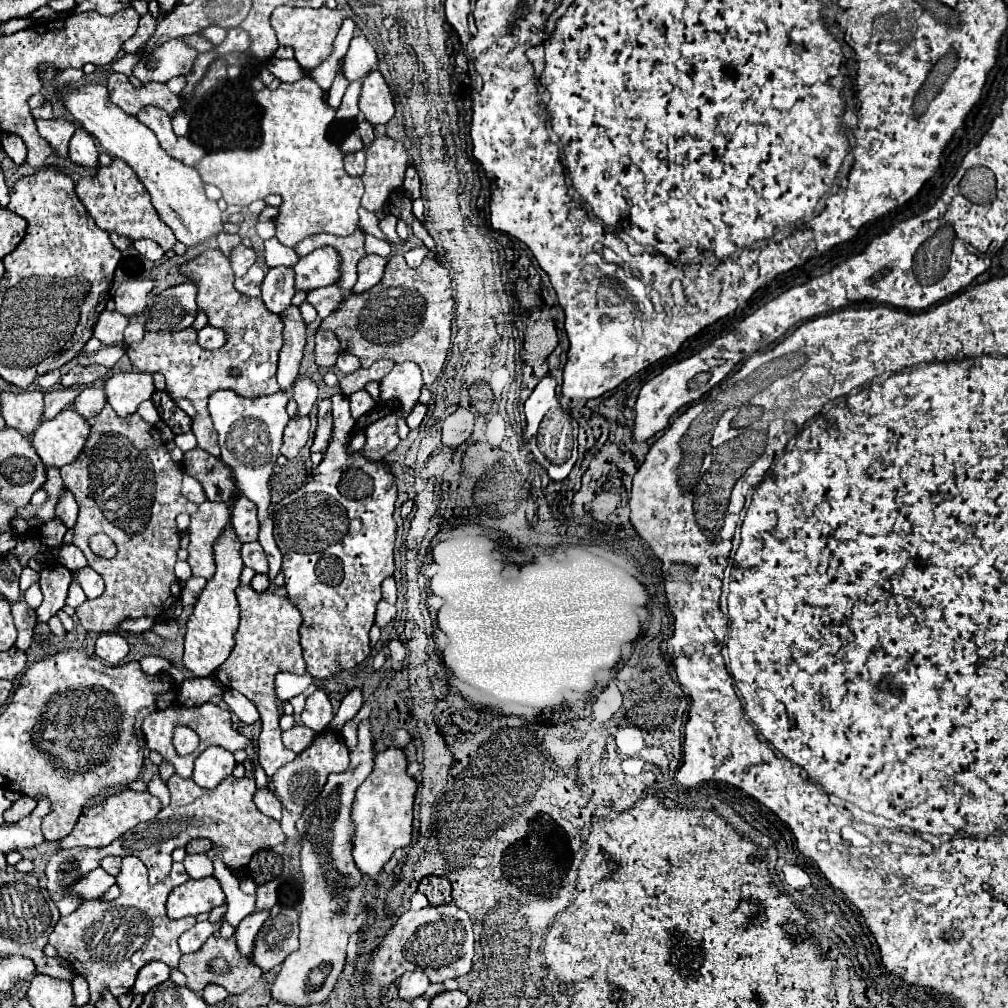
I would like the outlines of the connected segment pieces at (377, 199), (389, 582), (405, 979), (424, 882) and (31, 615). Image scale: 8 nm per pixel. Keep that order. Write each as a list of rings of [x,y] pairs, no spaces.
[[[377,137],[367,153],[367,167],[361,175],[365,183],[365,193],[361,205],[367,211],[375,211],[389,201],[389,193],[399,189],[409,163],[403,143],[391,137]]]
[[[389,577],[389,579],[383,581],[381,591],[383,591],[383,599],[387,603],[395,603],[395,599],[397,599],[397,587],[395,587],[395,579],[393,577]]]
[[[407,971],[399,981],[397,981],[397,989],[399,989],[399,997],[405,1001],[411,1001],[415,997],[421,997],[429,987],[429,979],[425,973],[421,971]]]
[[[423,877],[417,885],[417,891],[423,893],[431,905],[451,903],[451,883],[445,877]]]
[[[17,601],[11,605],[11,615],[15,621],[15,629],[17,629],[15,647],[21,651],[27,651],[33,643],[33,625],[37,621],[37,615],[23,601]]]

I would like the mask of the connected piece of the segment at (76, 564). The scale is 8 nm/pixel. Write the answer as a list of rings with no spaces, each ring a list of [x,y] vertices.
[[[69,543],[69,545],[63,545],[59,549],[59,563],[65,565],[69,571],[73,571],[73,569],[85,567],[87,559],[85,559],[85,555],[73,543]]]

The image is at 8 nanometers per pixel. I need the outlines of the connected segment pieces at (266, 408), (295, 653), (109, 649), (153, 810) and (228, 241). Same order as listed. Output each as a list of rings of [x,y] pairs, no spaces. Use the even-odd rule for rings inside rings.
[[[223,389],[223,391],[215,391],[209,397],[209,413],[213,419],[215,431],[219,435],[219,447],[221,447],[219,459],[233,471],[239,493],[257,505],[257,517],[259,517],[257,541],[267,553],[271,581],[281,569],[281,551],[273,539],[273,523],[271,523],[271,513],[269,513],[269,505],[271,505],[269,479],[273,475],[273,467],[279,457],[279,447],[283,443],[283,429],[289,421],[289,415],[285,411],[287,401],[289,401],[289,393],[283,393],[283,391],[265,395],[265,397],[241,397],[235,391]]]
[[[250,584],[239,585],[236,595],[241,609],[241,621],[235,633],[235,647],[227,661],[215,671],[215,677],[223,683],[225,689],[237,689],[257,707],[263,721],[263,729],[259,735],[259,765],[269,777],[273,777],[279,767],[295,759],[295,753],[287,749],[281,740],[281,709],[273,693],[273,679],[279,671],[287,671],[293,675],[305,673],[305,661],[299,643],[301,613],[285,597],[279,597],[275,593],[255,593]]]
[[[105,633],[97,637],[95,655],[109,665],[119,665],[129,653],[129,645],[123,635],[119,633]]]
[[[123,789],[115,795],[111,795],[109,799],[105,799],[103,803],[89,807],[79,817],[75,829],[65,839],[61,839],[61,847],[65,847],[65,849],[69,849],[69,847],[107,847],[111,841],[115,841],[117,837],[127,833],[137,823],[155,819],[155,815],[159,811],[161,811],[161,803],[149,791],[137,793],[137,791],[131,791],[131,789]]]
[[[221,232],[217,236],[217,243],[223,254],[227,258],[230,258],[233,247],[236,247],[241,243],[241,237],[238,234],[227,234],[225,232]]]

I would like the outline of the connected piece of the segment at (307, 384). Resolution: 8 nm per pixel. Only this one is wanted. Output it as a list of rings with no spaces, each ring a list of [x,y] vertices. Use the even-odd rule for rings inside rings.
[[[299,377],[293,387],[293,399],[297,401],[297,417],[309,415],[317,399],[317,385],[307,377]]]

